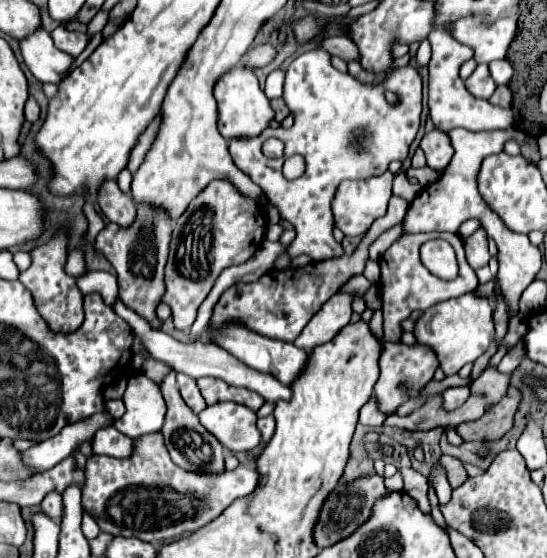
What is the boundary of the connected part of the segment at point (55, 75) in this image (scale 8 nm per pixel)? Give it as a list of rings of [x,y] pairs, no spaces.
[[[39,29],[37,33],[19,41],[19,45],[27,67],[41,83],[59,85],[63,79],[67,79],[75,57],[59,51],[45,29]]]

